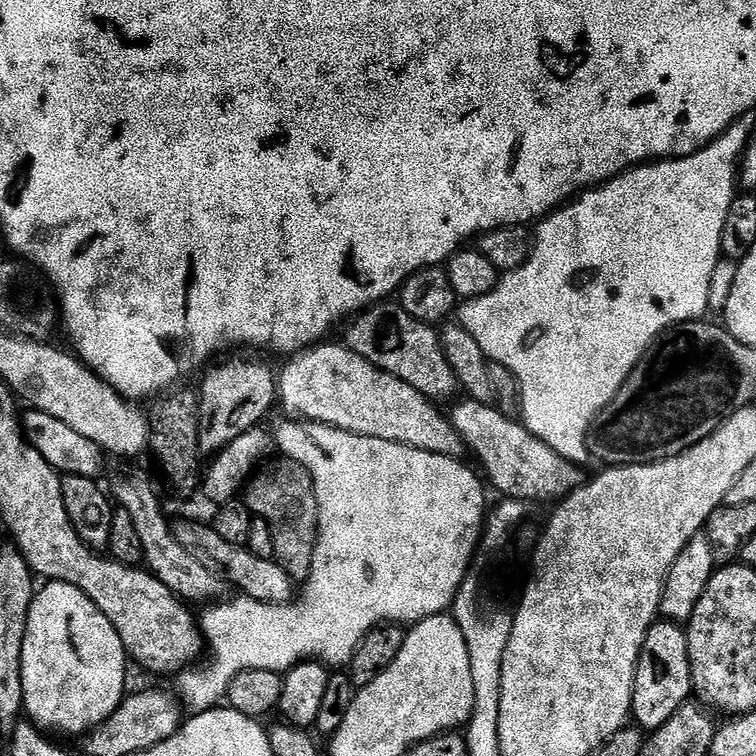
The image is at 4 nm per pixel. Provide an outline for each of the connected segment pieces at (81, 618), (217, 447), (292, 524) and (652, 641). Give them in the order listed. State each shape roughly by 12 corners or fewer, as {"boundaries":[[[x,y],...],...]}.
{"boundaries":[[[48,582],[22,646],[24,712],[91,732],[130,660],[82,590]],[[232,354],[203,373],[198,442],[212,458],[278,404],[278,376]],[[272,458],[243,503],[294,582],[314,566],[318,498],[297,460]],[[657,622],[636,667],[631,719],[661,728],[693,695],[688,633]]]}

